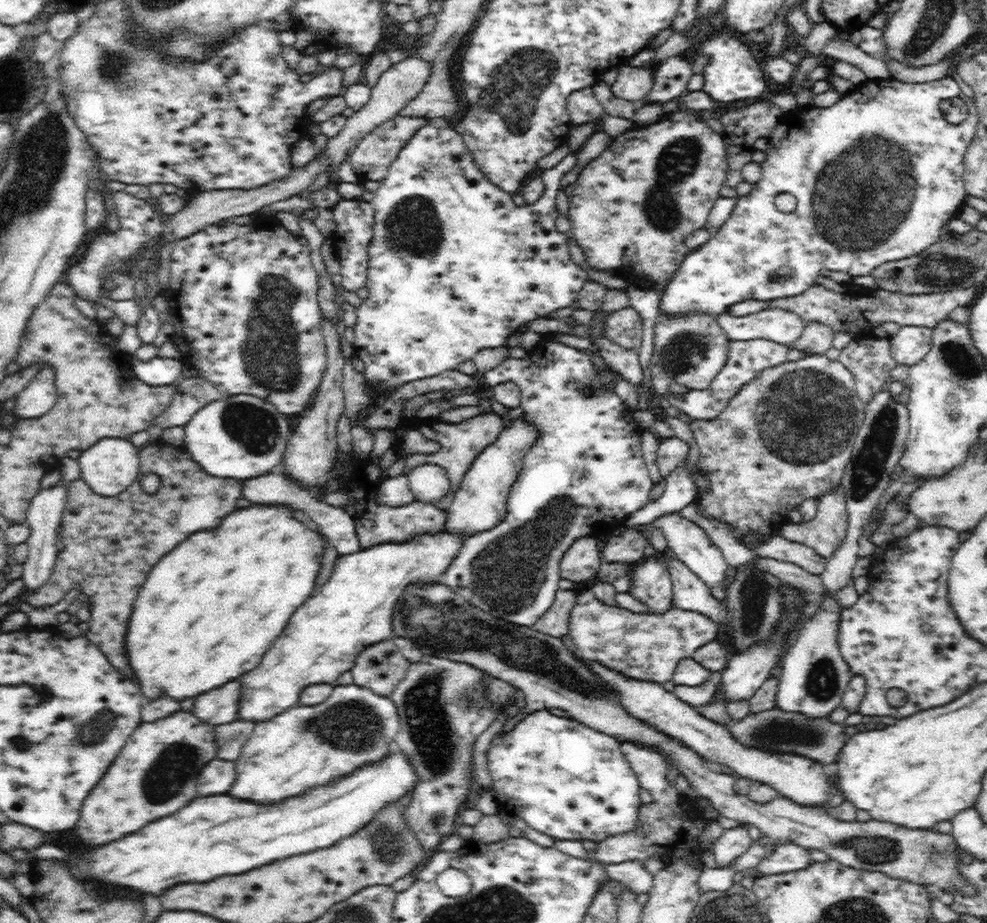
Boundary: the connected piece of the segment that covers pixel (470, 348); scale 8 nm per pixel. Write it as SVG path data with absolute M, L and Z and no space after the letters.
M428 124L422 126L404 144L404 148L389 166L386 178L383 178L373 194L373 199L369 202L374 207L375 222L374 236L371 245L368 246L370 259L368 284L365 286L368 289L368 296L355 307L357 319L353 326L355 334L353 346L356 348L354 357L364 364L363 375L366 380L379 384L386 390L395 390L400 385L413 380L432 378L446 370L456 370L462 362L472 360L472 356L482 348L498 348L498 346L508 348L508 338L510 334L514 334L514 330L520 324L546 317L555 310L572 305L579 297L580 289L583 289L589 281L586 270L578 266L569 254L568 234L559 233L556 229L556 219L560 214L556 208L556 197L561 189L560 178L572 170L576 164L577 153L568 151L562 162L552 168L544 169L540 176L545 186L541 197L536 199L534 204L518 206L512 201L512 193L497 187L480 172L466 146L464 139L451 127L438 129Z

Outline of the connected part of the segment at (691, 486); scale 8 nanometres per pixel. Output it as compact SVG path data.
M682 462L664 479L665 490L661 496L654 502L648 502L643 509L628 515L624 525L629 529L640 524L650 524L664 513L680 512L685 506L692 504L698 488L688 474L690 471Z

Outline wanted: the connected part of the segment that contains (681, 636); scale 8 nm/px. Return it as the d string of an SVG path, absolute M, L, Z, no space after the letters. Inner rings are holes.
M591 590L577 595L570 612L568 634L576 646L578 658L618 670L628 678L663 683L673 680L678 663L691 657L698 648L716 641L718 625L699 612L670 609L662 614L635 613L600 602Z

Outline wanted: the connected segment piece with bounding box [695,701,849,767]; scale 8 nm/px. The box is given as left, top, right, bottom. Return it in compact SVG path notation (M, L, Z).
M711 701L695 708L705 718L712 720L732 734L741 745L764 750L768 754L796 754L797 757L808 758L823 766L831 765L840 755L841 748L846 744L849 736L845 734L844 724L834 724L830 716L808 719L808 715L782 711L774 706L771 710L761 711L759 714L746 715L744 719L732 719L721 702Z

